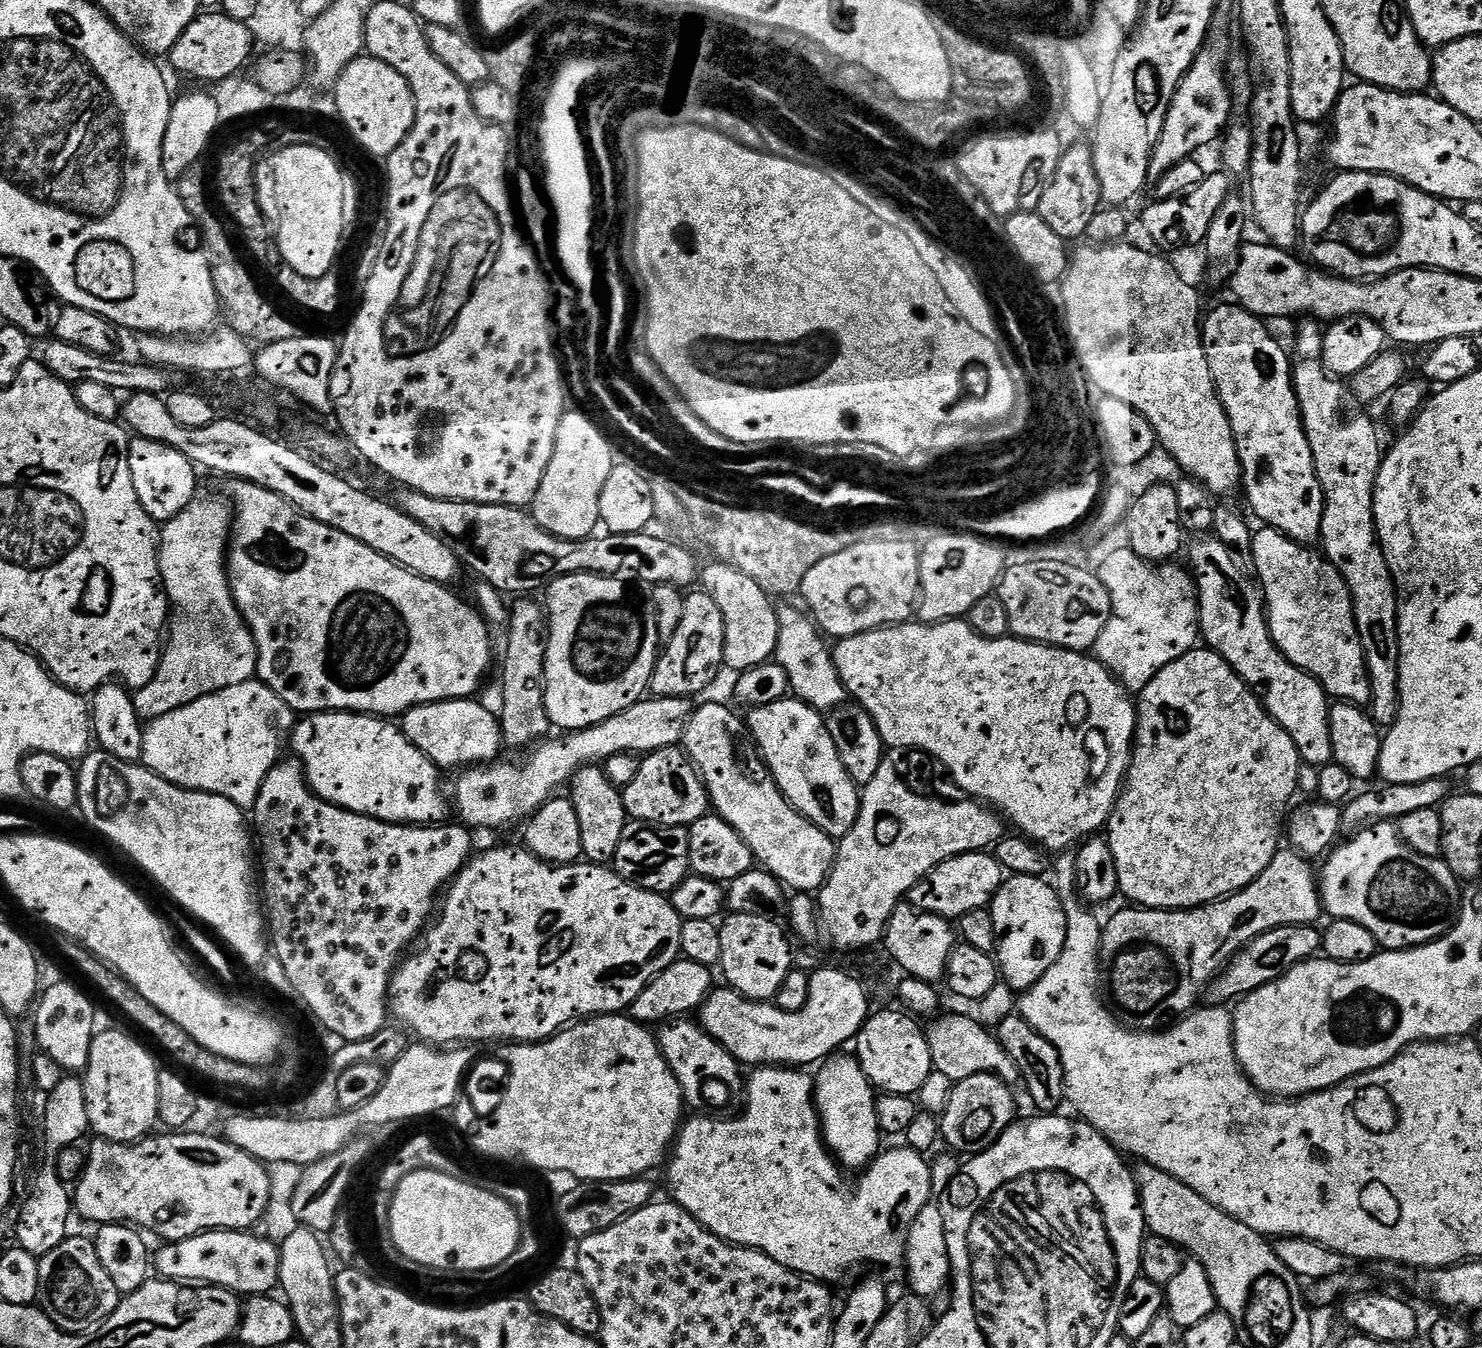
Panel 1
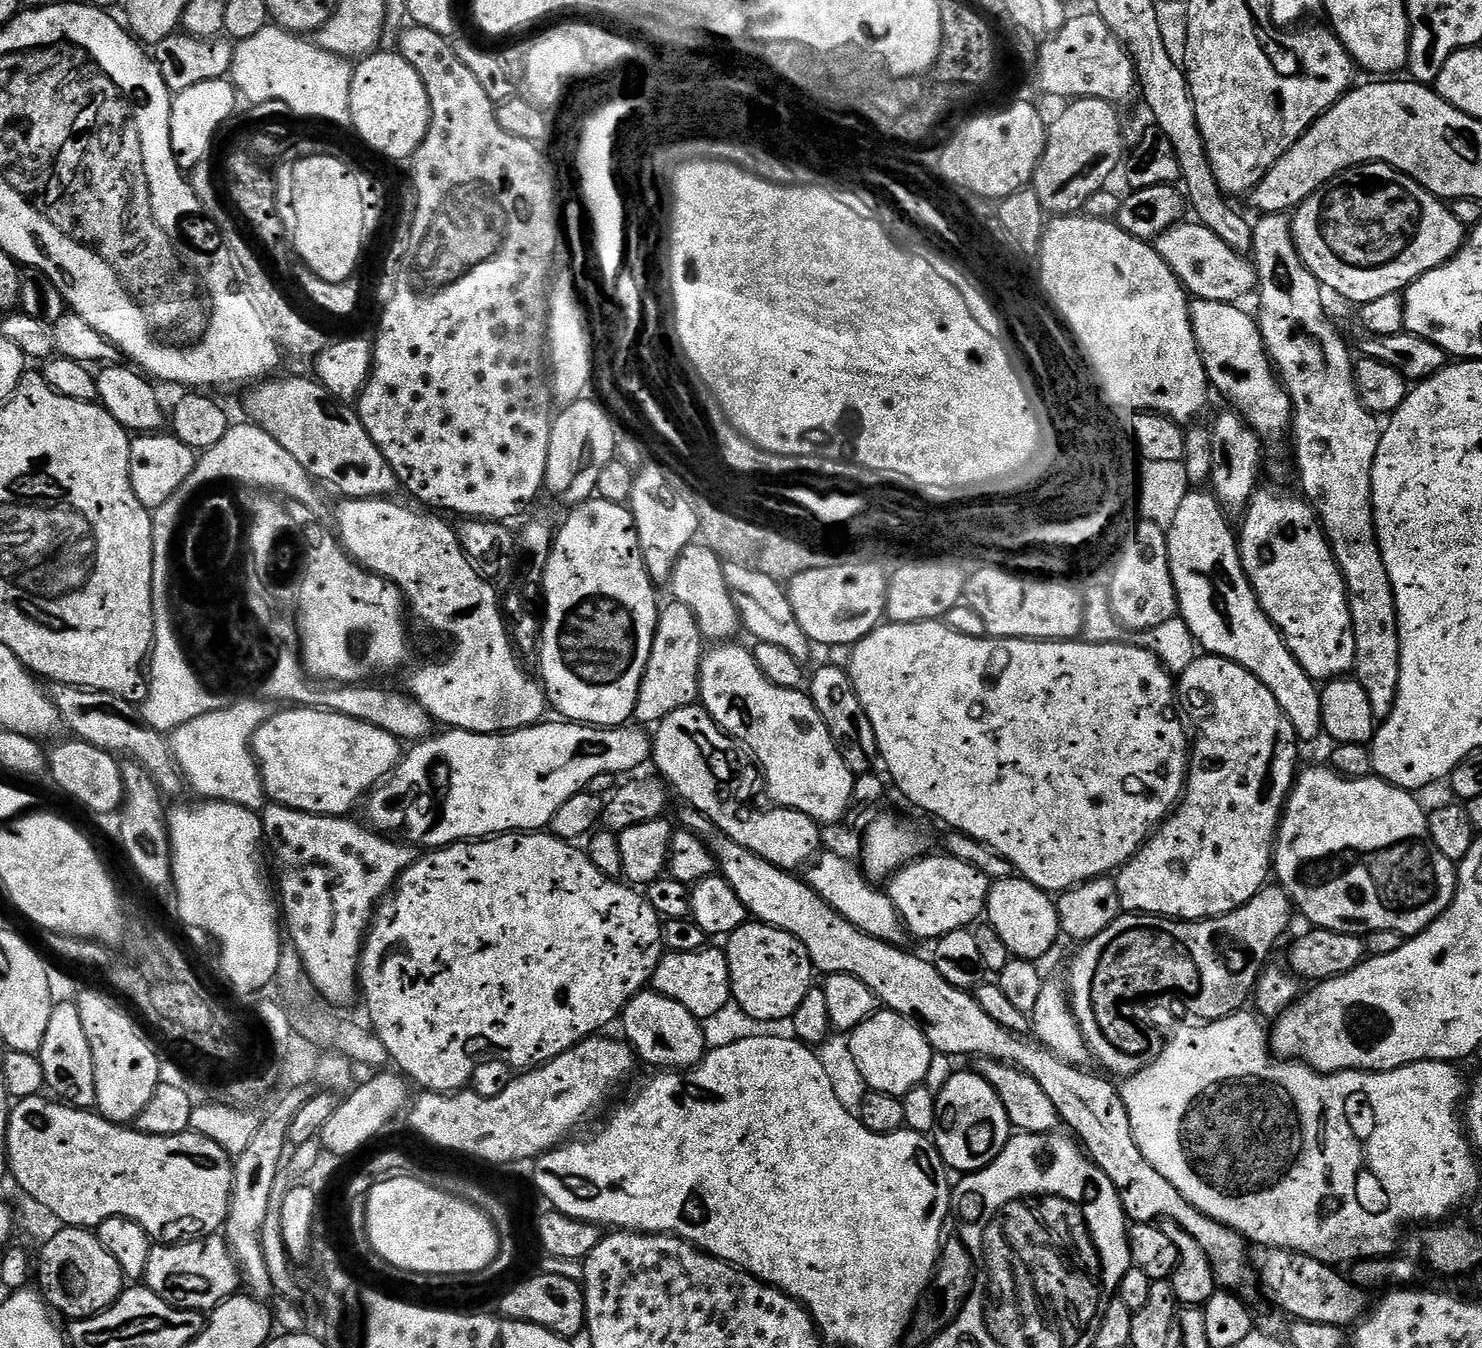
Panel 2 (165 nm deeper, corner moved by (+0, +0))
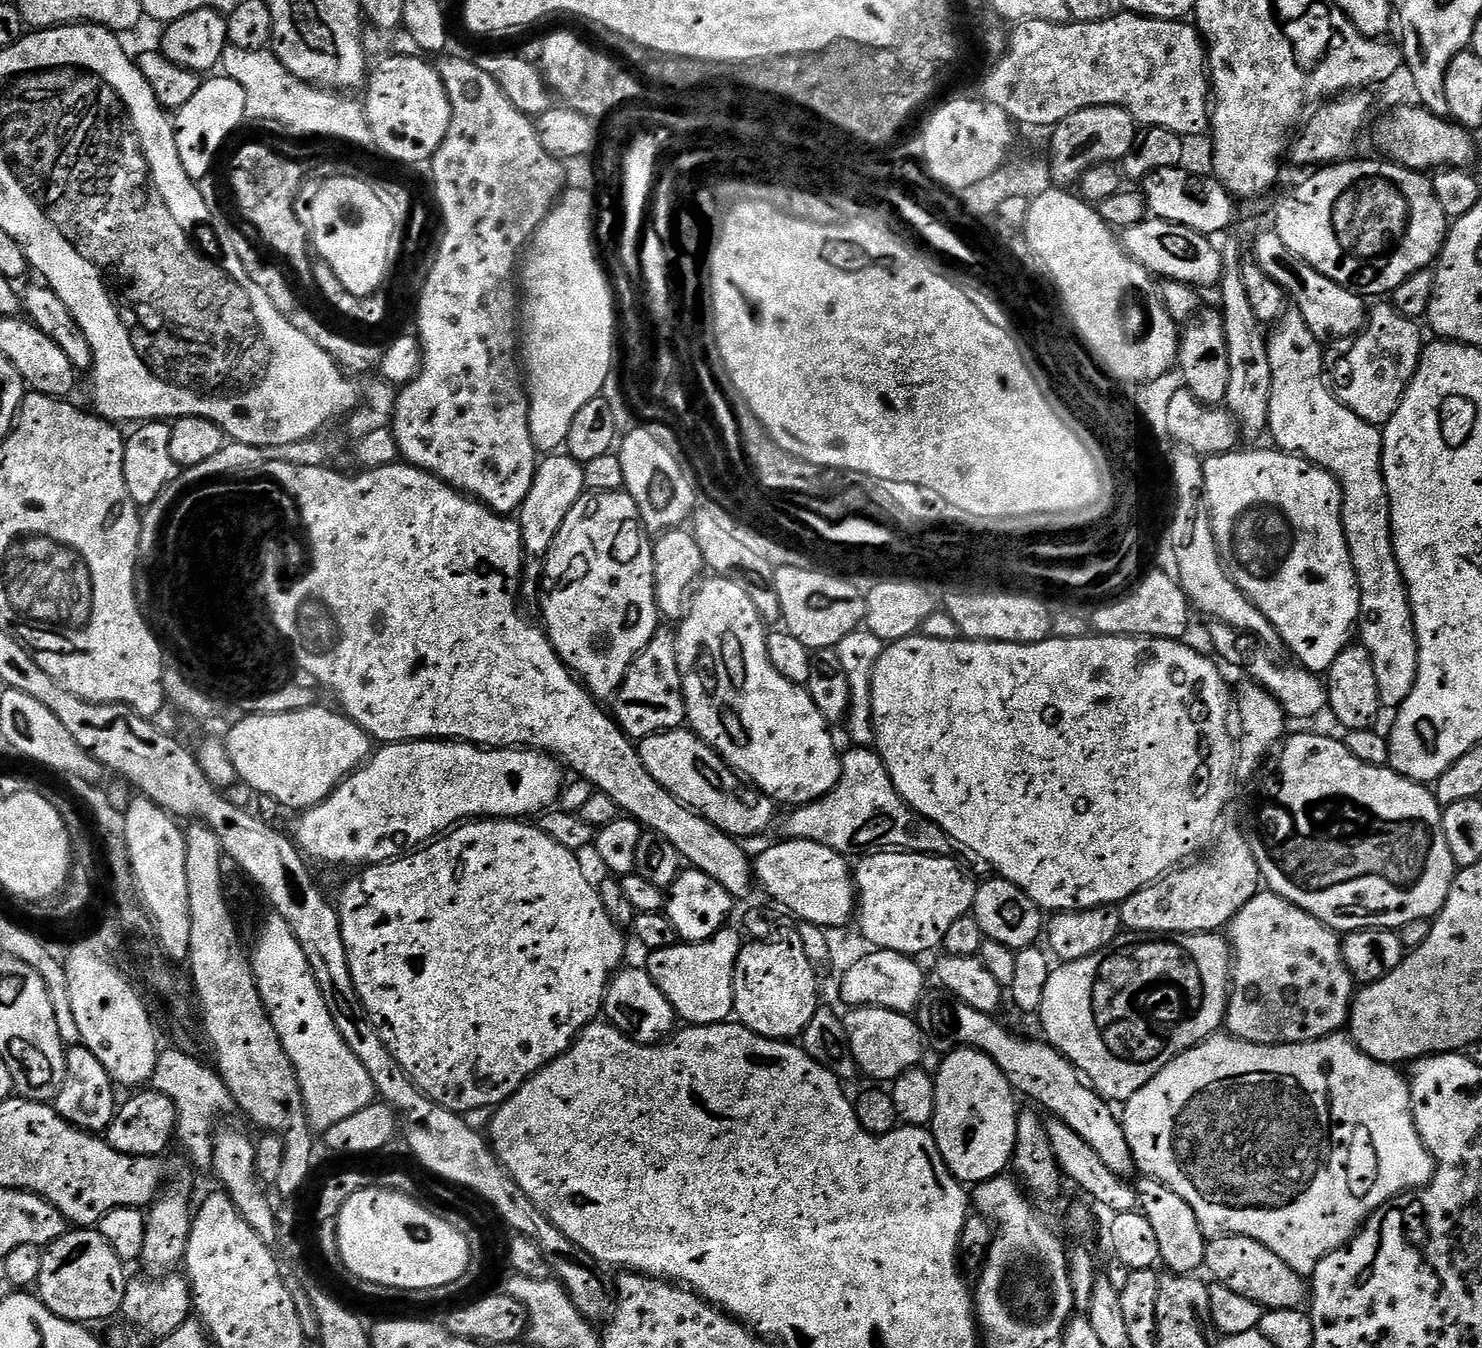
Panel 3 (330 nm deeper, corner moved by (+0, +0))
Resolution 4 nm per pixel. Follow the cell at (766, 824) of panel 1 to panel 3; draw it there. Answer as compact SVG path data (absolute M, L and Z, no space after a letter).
M691 730L659 732L639 741L638 751L654 782L726 833L737 838L756 836L772 819L777 819L774 809L755 808L744 797L743 790L736 785L733 769L727 767L724 759Z

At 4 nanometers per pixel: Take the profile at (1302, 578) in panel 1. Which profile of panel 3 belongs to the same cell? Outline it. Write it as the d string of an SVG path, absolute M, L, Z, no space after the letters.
M1233 450L1221 456L1207 457L1204 460L1204 498L1208 505L1208 517L1212 519L1216 551L1222 557L1228 577L1243 590L1245 598L1271 622L1274 630L1280 635L1280 644L1288 647L1296 655L1295 663L1305 668L1307 672L1326 674L1330 666L1334 666L1334 658L1338 658L1338 654L1342 654L1342 650L1353 643L1354 629L1360 619L1360 591L1354 574L1354 566L1350 562L1350 550L1340 518L1340 483L1326 470L1322 470L1316 464L1311 464L1303 456L1293 456L1291 452L1240 451Z

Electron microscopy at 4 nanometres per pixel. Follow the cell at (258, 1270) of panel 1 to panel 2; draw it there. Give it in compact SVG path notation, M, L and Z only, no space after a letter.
M213 1233L175 1245L153 1245L144 1282L152 1292L176 1308L211 1312L241 1289L242 1273L227 1240L223 1235Z

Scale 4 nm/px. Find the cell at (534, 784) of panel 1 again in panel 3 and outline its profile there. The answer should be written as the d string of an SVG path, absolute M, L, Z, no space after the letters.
M407 740L401 744L384 744L373 751L370 759L361 764L351 776L346 777L333 792L313 808L305 808L299 813L296 820L296 832L294 839L296 847L300 849L305 857L313 860L321 860L324 864L360 864L356 866L371 866L373 864L386 864L389 860L397 859L398 851L408 850L413 846L424 846L433 838L447 833L453 826L461 822L471 822L477 818L528 818L528 815L539 814L551 809L560 792L560 783L564 776L560 773L561 765L551 755L539 750L525 750L518 748L482 748L474 744L465 744L455 740Z

